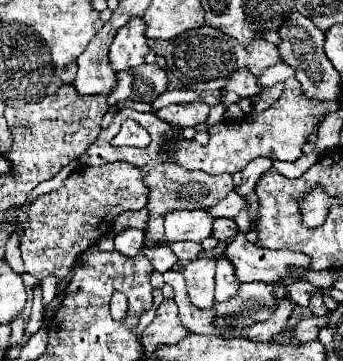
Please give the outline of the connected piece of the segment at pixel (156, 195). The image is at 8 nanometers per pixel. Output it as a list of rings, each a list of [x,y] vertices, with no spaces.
[[[132,109],[120,110],[114,117],[113,122],[107,129],[101,133],[118,133],[122,123],[131,117],[136,120],[142,128],[148,130],[148,134],[152,136],[152,142],[146,148],[137,147],[116,147],[112,146],[112,136],[114,134],[100,135],[96,138],[96,142],[80,156],[80,164],[82,166],[101,166],[115,161],[132,162],[136,164],[142,172],[144,172],[144,184],[148,186],[148,212],[150,212],[150,220],[146,222],[144,232],[144,246],[146,248],[162,248],[166,244],[162,244],[162,224],[164,224],[164,216],[168,212],[174,210],[198,210],[198,208],[210,208],[216,206],[220,200],[224,200],[232,190],[234,190],[234,182],[230,174],[220,174],[220,176],[210,176],[206,172],[194,172],[194,170],[186,170],[182,166],[178,166],[178,162],[174,160],[174,148],[166,148],[164,144],[178,144],[178,136],[172,132],[172,126],[168,122],[158,120],[154,114],[142,114]]]

